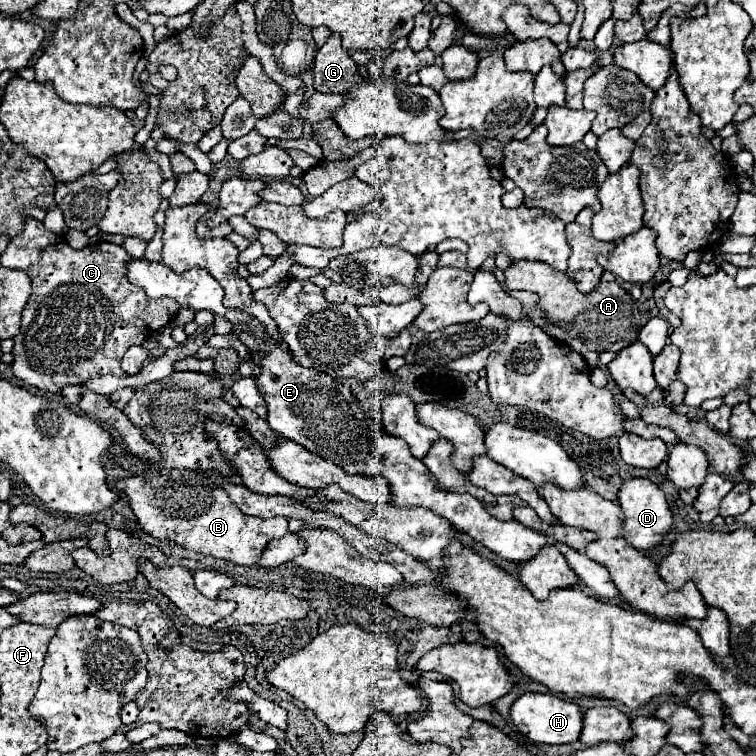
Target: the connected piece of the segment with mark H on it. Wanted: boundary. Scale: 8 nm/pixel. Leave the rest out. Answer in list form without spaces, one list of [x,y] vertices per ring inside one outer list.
[[[525,693],[511,705],[511,719],[519,733],[535,743],[571,743],[579,739],[581,733],[581,711],[575,703],[563,701],[551,693]]]

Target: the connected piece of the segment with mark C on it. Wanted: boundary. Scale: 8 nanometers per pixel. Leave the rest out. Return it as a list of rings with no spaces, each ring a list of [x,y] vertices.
[[[27,219],[23,233],[13,237],[7,245],[7,251],[1,255],[3,267],[25,271],[33,285],[33,293],[23,309],[21,331],[15,337],[13,347],[15,359],[11,367],[17,379],[41,391],[59,395],[65,385],[81,385],[83,381],[97,375],[125,375],[125,371],[121,369],[121,357],[127,347],[141,345],[145,337],[151,337],[155,331],[169,325],[179,309],[173,299],[149,299],[143,289],[127,283],[127,263],[129,253],[121,245],[99,241],[77,251],[65,241],[65,237],[47,231],[41,221]]]

